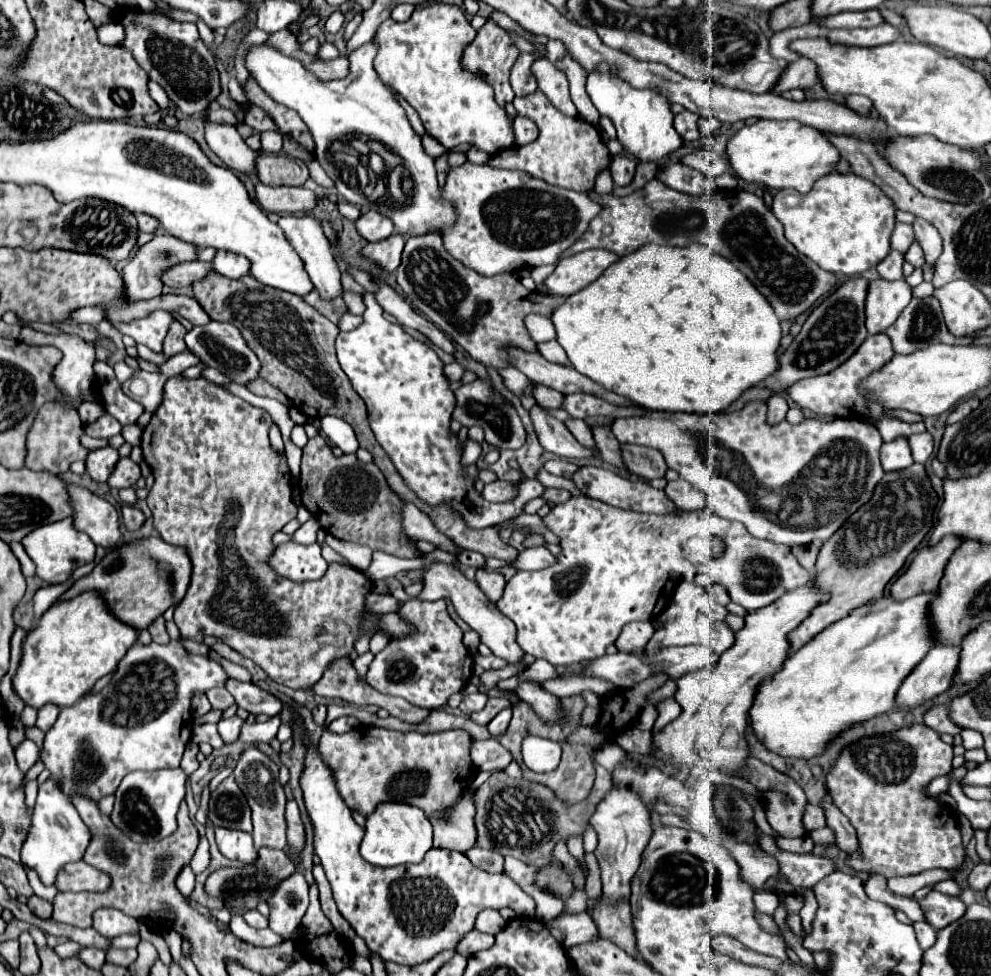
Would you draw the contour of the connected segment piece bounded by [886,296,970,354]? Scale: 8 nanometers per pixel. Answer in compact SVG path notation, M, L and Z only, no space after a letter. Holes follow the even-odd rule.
M934 296L912 298L912 302L902 310L898 320L886 330L886 336L892 340L894 354L912 354L912 344L916 348L926 348L928 344L942 342L942 336L946 336L944 344L970 344L968 338L956 338L950 332L946 332L944 320L930 318L930 314L940 314L940 304ZM928 328L932 336L940 336L940 338L938 340L930 338Z

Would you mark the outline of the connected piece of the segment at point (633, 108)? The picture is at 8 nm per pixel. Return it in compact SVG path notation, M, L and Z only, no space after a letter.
M596 70L596 74L588 74L586 92L598 112L614 122L618 142L630 156L636 158L638 164L654 162L660 170L670 162L668 154L682 146L682 138L672 126L674 114L670 112L670 102L664 102L664 98L656 98L656 94L652 94L650 90L636 90L626 82L616 82L616 78L608 78L604 70Z

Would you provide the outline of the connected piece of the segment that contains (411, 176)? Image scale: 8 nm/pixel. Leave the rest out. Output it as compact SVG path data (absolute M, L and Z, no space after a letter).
M368 42L362 50L350 54L350 74L330 82L308 74L296 58L286 56L268 44L250 46L244 64L256 84L274 102L298 112L314 138L318 164L334 180L336 190L346 202L364 210L376 210L390 218L394 232L402 238L424 236L430 232L442 234L444 228L456 224L454 206L442 198L434 158L424 152L422 140L412 130L394 90L378 78L372 66L374 56L376 46L374 42Z

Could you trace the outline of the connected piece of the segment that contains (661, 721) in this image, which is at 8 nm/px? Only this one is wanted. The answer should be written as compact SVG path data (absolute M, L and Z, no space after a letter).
M668 698L668 700L660 702L660 704L658 704L658 718L656 718L656 722L654 722L654 730L662 730L666 724L670 724L674 718L678 718L680 712L682 712L682 710L680 710L680 706L678 706L676 700Z

